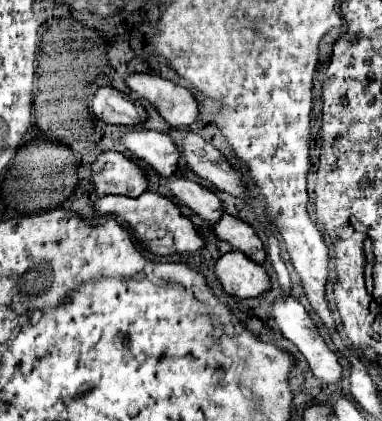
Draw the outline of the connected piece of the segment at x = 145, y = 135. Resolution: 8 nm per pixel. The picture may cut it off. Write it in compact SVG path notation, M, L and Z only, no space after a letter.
M132 131L124 133L122 141L136 157L152 165L160 175L170 177L176 173L180 149L170 135L160 131Z

